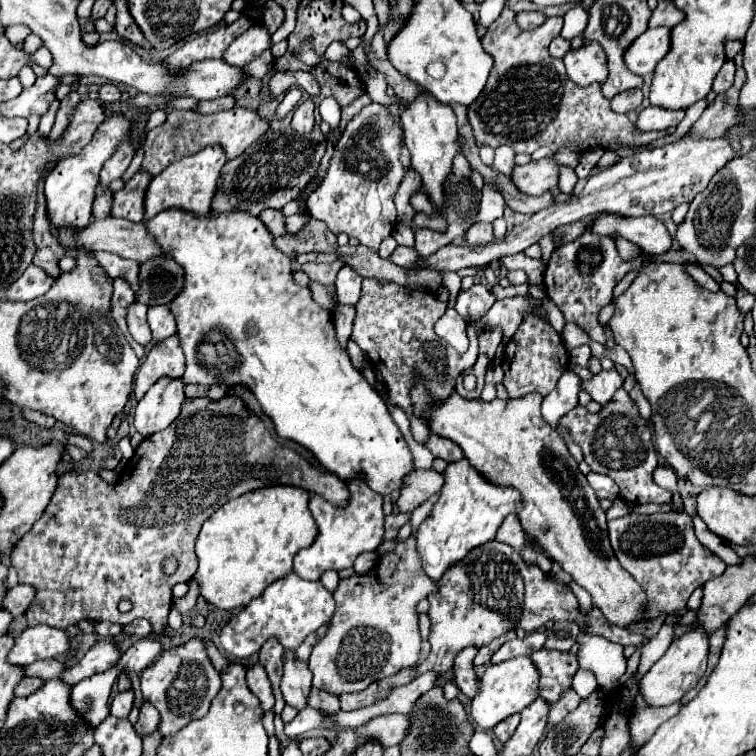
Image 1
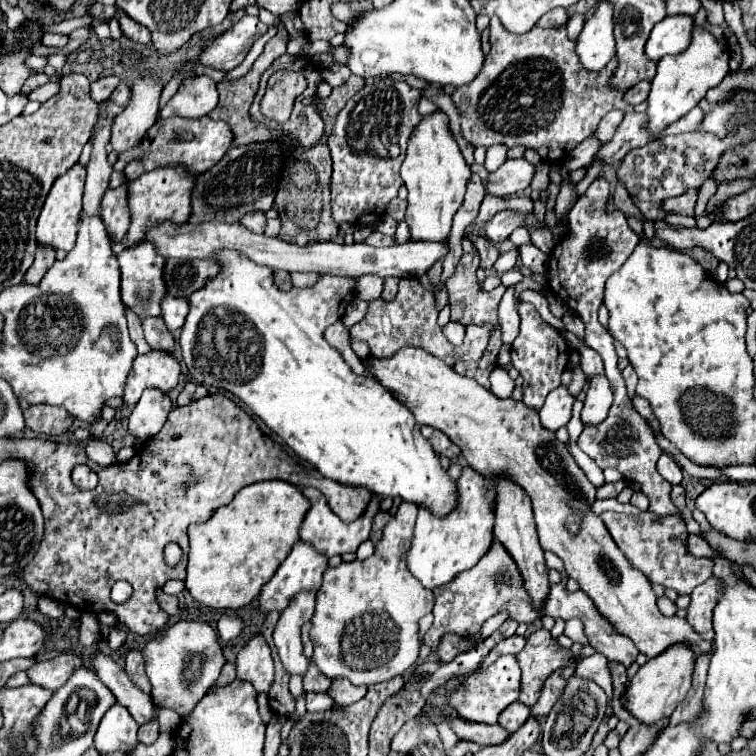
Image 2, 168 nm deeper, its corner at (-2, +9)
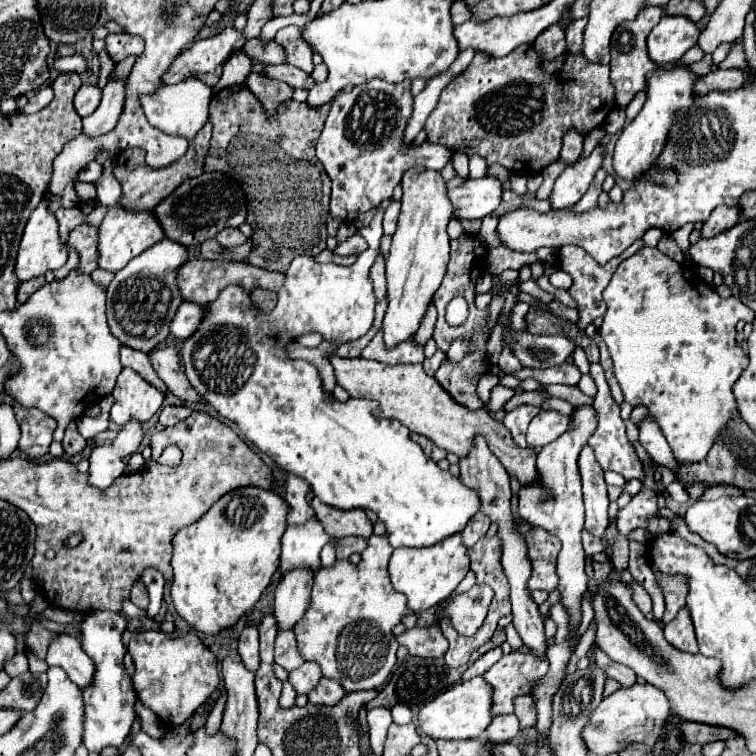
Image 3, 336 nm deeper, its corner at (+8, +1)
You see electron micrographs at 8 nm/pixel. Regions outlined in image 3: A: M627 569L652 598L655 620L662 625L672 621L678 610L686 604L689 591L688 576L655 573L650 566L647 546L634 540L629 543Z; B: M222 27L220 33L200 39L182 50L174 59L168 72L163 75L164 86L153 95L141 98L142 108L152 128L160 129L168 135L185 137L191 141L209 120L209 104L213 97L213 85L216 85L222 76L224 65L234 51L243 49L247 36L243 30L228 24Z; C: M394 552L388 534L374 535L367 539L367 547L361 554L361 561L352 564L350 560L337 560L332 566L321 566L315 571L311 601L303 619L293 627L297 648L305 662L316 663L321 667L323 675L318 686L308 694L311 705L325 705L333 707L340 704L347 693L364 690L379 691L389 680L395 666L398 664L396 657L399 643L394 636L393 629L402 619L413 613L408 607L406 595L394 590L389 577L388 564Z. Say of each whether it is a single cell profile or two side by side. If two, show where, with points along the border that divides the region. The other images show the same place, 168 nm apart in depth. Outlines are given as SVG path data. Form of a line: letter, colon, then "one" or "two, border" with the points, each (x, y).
A: two, border (656, 573), (654, 577), (664, 600), (664, 612), (661, 621)
B: two, border (164, 84), (175, 83), (188, 77), (195, 77), (210, 88)
C: two, border (323, 678), (335, 680), (347, 692)

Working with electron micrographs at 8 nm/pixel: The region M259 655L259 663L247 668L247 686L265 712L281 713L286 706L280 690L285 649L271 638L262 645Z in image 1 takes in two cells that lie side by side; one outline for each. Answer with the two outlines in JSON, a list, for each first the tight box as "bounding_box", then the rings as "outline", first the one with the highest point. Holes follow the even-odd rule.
[{"bounding_box":[259,638,286,713],"outline":[[[271,638],[267,640],[259,652],[259,664],[263,666],[265,672],[270,679],[272,691],[275,696],[274,713],[281,713],[286,706],[286,701],[280,690],[281,676],[284,669],[285,649],[278,640]]]},{"bounding_box":[247,663,275,712],"outline":[[[259,663],[247,668],[247,686],[252,694],[260,701],[265,712],[270,712],[275,706],[275,696],[272,691],[270,679],[265,669]]]}]

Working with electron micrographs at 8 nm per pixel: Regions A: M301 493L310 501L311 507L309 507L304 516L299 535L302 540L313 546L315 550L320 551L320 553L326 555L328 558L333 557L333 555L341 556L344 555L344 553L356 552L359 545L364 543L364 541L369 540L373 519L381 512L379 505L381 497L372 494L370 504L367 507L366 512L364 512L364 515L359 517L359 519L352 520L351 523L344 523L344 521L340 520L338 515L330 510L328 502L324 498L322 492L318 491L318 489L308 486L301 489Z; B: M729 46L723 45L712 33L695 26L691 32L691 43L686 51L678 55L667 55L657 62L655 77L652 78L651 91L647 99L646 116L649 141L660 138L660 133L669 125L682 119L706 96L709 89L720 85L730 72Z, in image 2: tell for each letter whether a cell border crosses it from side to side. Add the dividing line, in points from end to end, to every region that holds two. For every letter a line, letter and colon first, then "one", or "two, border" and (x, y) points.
A: one
B: one

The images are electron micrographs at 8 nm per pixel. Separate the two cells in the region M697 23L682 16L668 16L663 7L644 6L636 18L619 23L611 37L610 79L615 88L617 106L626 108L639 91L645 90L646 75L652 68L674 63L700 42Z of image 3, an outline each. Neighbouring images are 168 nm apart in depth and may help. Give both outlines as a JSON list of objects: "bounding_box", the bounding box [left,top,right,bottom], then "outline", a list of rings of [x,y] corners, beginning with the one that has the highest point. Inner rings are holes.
[{"bounding_box":[609,6,664,108],"outline":[[[644,6],[637,12],[636,18],[619,23],[611,37],[610,51],[611,60],[609,67],[611,70],[610,79],[615,88],[617,106],[626,108],[628,103],[639,91],[645,90],[646,75],[657,65],[649,58],[647,51],[647,37],[652,28],[657,25],[663,17],[664,8],[657,6]]]},{"bounding_box":[647,14,700,66],"outline":[[[663,14],[647,37],[647,51],[657,66],[678,61],[690,48],[700,42],[697,23],[682,16]]]}]

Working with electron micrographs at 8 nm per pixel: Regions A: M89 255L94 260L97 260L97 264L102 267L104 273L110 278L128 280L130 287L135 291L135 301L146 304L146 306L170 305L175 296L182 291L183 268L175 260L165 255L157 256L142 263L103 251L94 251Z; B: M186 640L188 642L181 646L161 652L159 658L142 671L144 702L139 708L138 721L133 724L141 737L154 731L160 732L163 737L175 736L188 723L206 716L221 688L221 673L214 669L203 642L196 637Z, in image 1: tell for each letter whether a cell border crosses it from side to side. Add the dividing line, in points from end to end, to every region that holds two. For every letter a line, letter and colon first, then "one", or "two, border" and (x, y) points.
A: two, border (139, 263), (138, 289), (135, 291)
B: two, border (144, 701), (149, 702), (159, 714), (157, 730)

